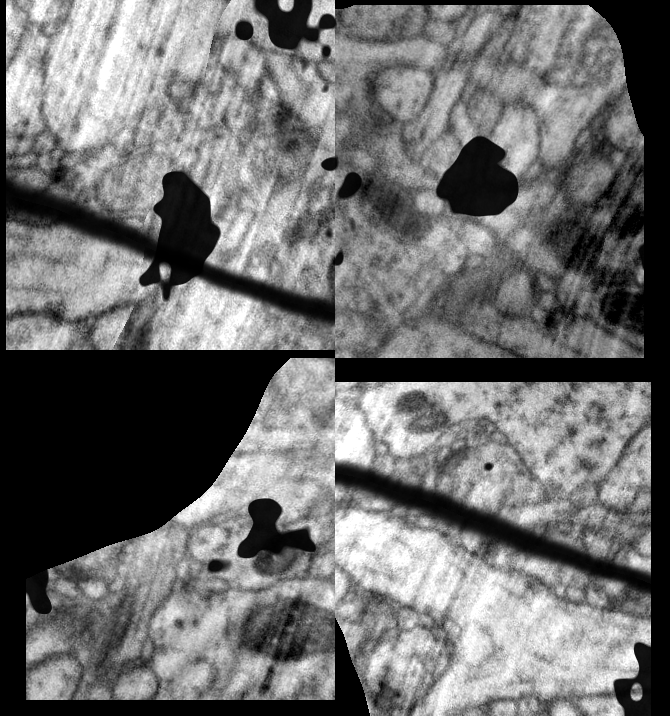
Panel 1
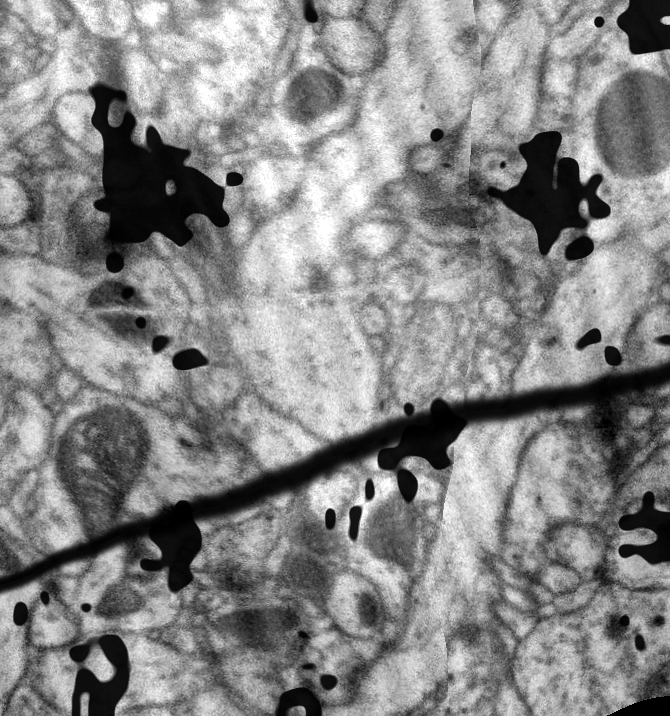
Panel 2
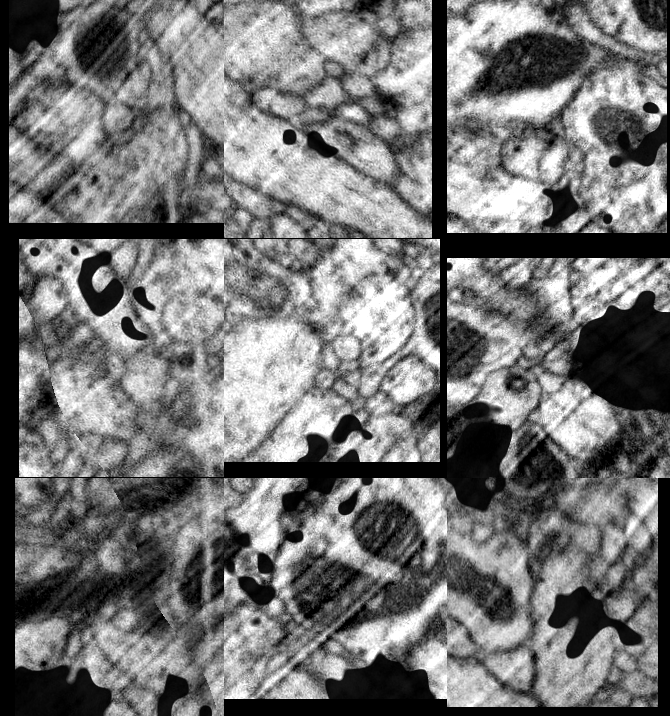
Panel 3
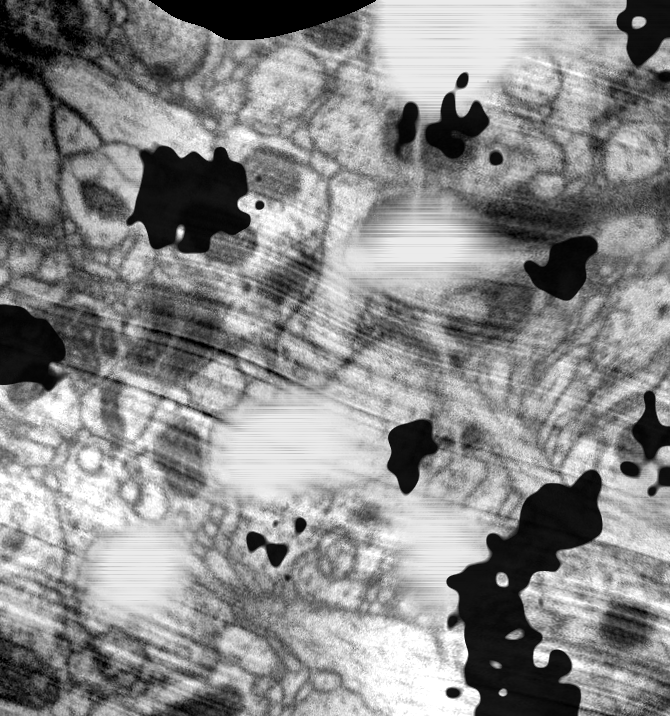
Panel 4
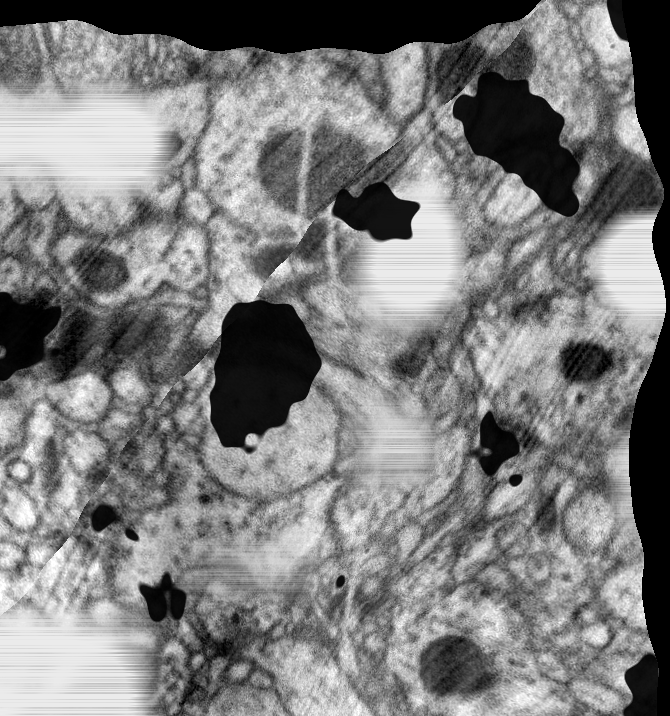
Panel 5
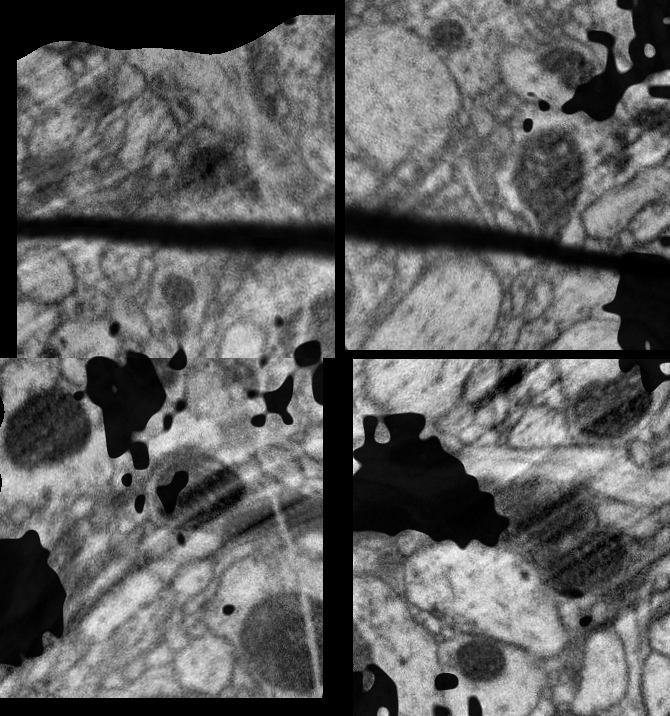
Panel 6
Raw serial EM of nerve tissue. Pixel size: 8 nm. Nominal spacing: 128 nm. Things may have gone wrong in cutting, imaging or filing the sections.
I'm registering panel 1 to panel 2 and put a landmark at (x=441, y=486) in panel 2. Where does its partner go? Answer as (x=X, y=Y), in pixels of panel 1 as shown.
(x=605, y=614)

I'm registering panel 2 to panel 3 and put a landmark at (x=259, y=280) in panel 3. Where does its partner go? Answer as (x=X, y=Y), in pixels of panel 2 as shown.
(x=425, y=376)

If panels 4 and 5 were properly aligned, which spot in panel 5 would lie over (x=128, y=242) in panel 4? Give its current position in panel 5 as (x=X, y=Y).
(x=0, y=260)

